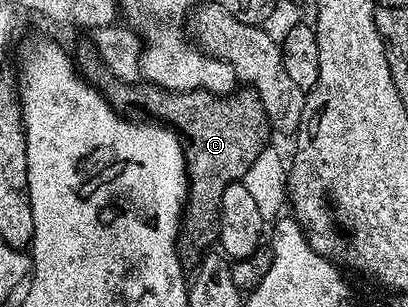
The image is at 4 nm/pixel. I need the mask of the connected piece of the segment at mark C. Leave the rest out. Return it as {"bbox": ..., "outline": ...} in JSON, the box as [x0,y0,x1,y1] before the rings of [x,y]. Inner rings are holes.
{"bbox":[76,38,272,270],"outline":[[[90,38],[84,40],[80,46],[80,58],[77,57],[76,67],[82,77],[89,82],[90,87],[95,88],[104,97],[112,111],[117,112],[123,118],[149,118],[173,130],[181,139],[188,183],[186,206],[178,226],[178,257],[183,269],[193,270],[213,249],[210,247],[218,244],[224,190],[228,190],[230,184],[239,183],[243,178],[249,177],[256,158],[268,147],[269,140],[266,139],[272,136],[272,129],[268,114],[264,110],[264,102],[260,102],[256,90],[249,86],[242,86],[225,94],[209,92],[203,88],[189,88],[187,92],[173,92],[157,86],[136,88],[138,86],[118,78],[108,68]]]}

